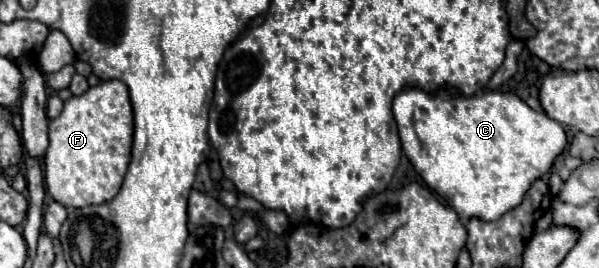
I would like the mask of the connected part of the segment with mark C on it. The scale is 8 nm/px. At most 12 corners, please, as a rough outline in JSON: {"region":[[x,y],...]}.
{"region":[[515,94],[393,100],[401,146],[461,220],[499,220],[567,134]]}

